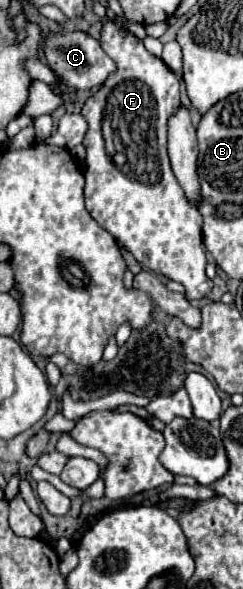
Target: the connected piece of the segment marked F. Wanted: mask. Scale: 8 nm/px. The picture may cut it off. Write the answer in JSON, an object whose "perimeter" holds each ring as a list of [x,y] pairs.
{"perimeter":[[[105,20],[101,32],[101,48],[115,60],[117,72],[107,78],[107,82],[93,94],[81,114],[89,124],[85,134],[87,150],[87,174],[85,174],[85,206],[89,214],[105,228],[115,240],[127,248],[141,266],[163,274],[185,286],[187,300],[207,298],[213,288],[213,280],[207,278],[205,266],[205,246],[201,236],[201,214],[197,208],[185,200],[185,192],[173,176],[169,156],[167,156],[167,118],[179,108],[179,80],[163,64],[163,60],[149,54],[143,42],[133,34],[119,34],[121,20]]]}

